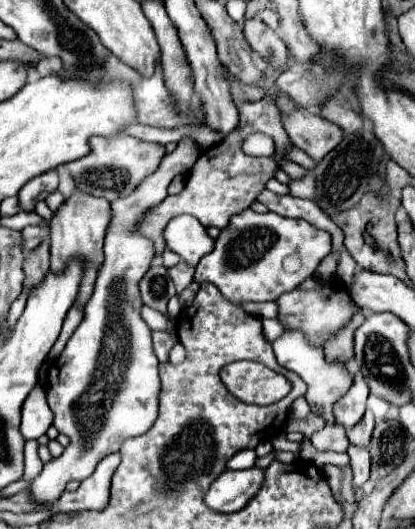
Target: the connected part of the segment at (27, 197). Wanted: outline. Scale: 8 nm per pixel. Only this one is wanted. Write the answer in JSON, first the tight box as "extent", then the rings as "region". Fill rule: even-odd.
{"extent":[19,171,57,211],"region":[[[47,171],[45,175],[39,175],[35,179],[31,179],[21,191],[19,191],[19,203],[21,203],[21,209],[23,211],[33,211],[35,203],[45,199],[49,193],[53,193],[57,189],[57,171]]]}

